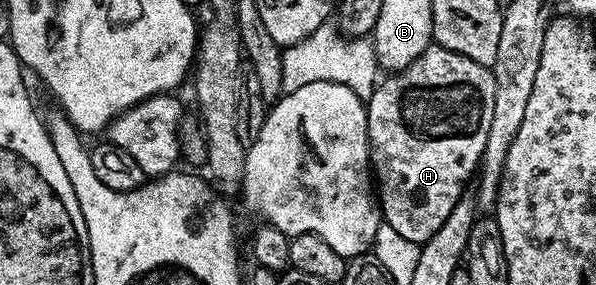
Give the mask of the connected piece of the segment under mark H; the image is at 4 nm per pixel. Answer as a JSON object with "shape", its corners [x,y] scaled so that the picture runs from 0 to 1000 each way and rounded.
{"shape":[[[735,161],[715,168],[683,239],[676,239],[666,260],[651,263],[648,277],[631,291],[629,326],[622,333],[621,351],[614,354],[616,505],[622,519],[622,586],[626,632],[633,649],[633,712],[648,786],[659,793],[659,807],[666,807],[666,821],[686,835],[686,849],[700,849],[706,863],[715,842],[727,835],[727,821],[733,821],[733,807],[740,807],[747,765],[753,765],[760,723],[767,723],[767,709],[785,670],[787,649],[799,614],[804,561],[809,558],[814,526],[814,484],[820,484],[820,442],[827,442],[831,277],[819,228],[802,225],[760,175],[747,175]]]}

